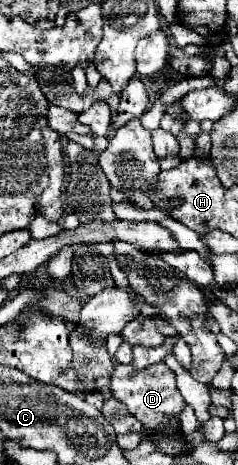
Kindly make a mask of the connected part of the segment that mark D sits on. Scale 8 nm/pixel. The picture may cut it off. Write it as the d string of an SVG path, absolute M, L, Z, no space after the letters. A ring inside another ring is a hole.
M165 363L151 365L143 371L133 371L133 365L115 365L109 387L113 397L125 403L129 413L135 415L145 429L159 426L167 417L180 424L179 413L183 411L185 401L175 385L175 373Z

